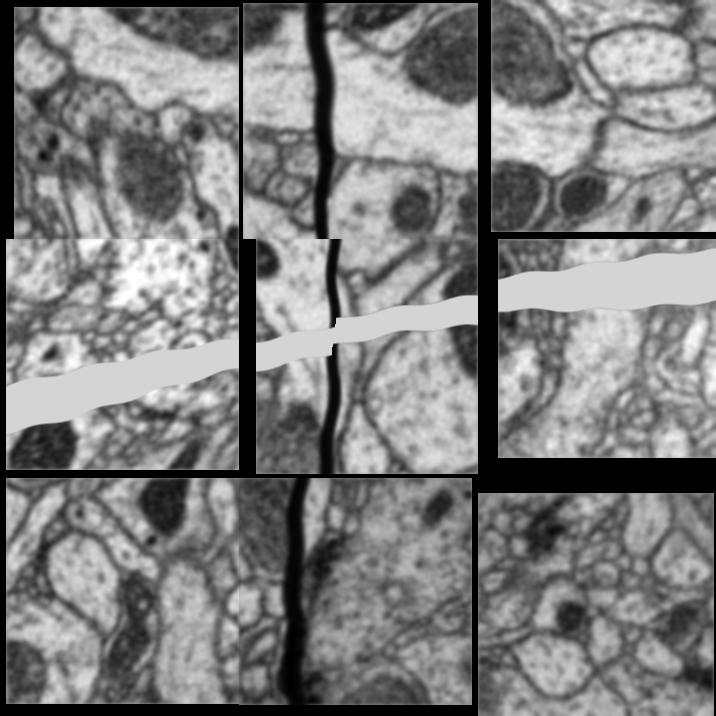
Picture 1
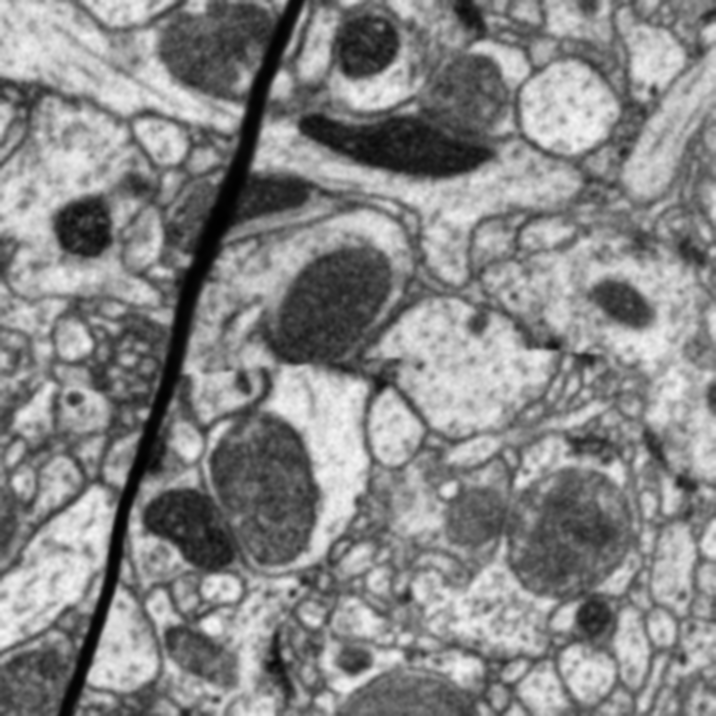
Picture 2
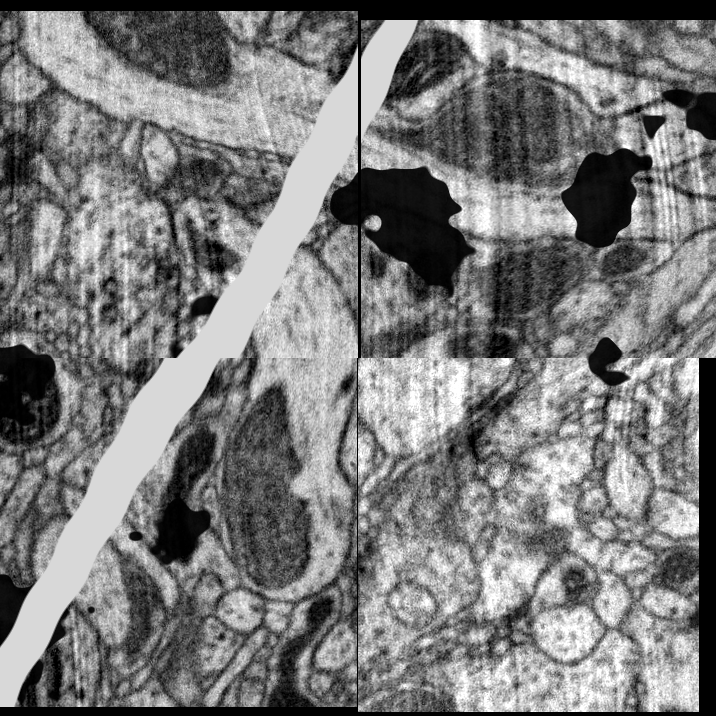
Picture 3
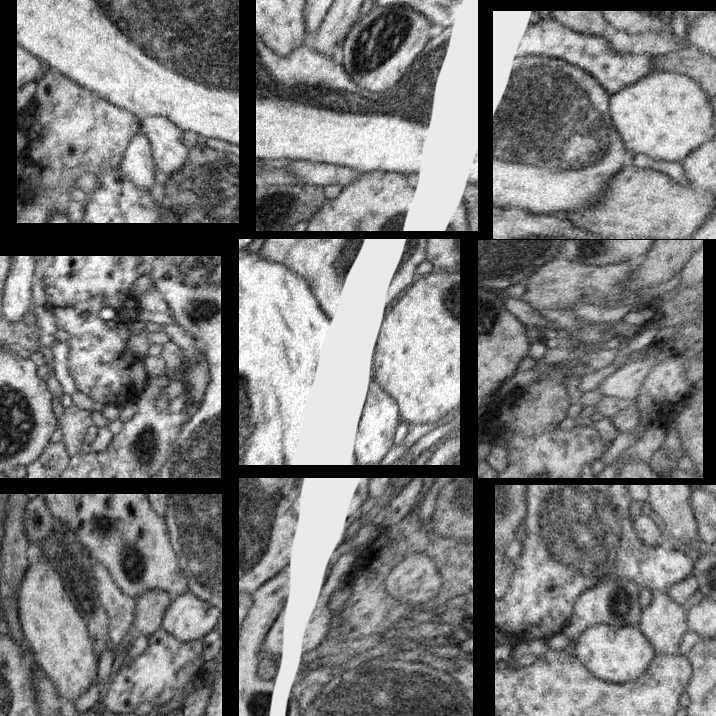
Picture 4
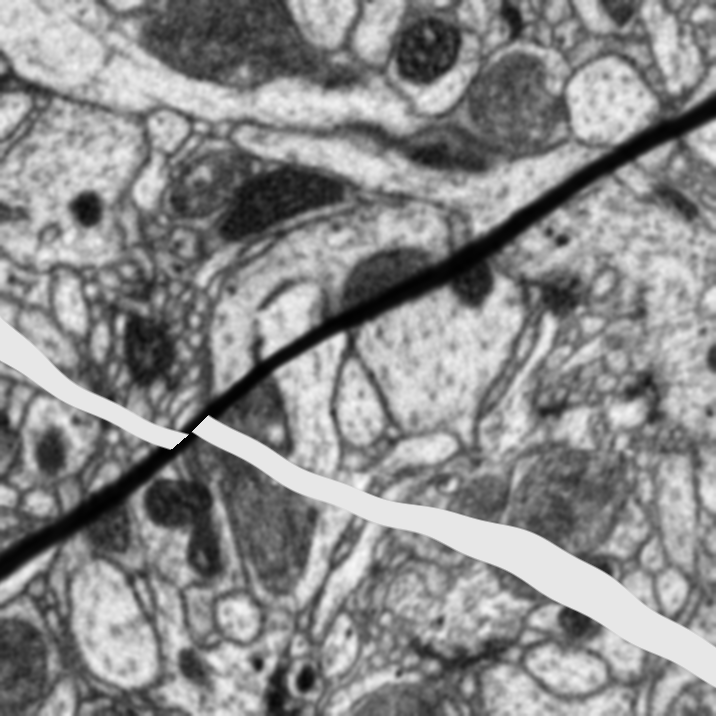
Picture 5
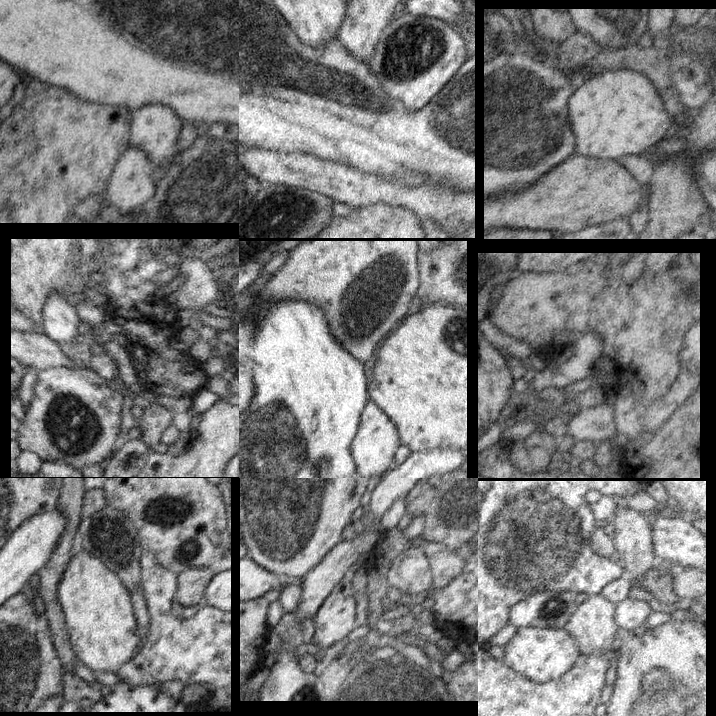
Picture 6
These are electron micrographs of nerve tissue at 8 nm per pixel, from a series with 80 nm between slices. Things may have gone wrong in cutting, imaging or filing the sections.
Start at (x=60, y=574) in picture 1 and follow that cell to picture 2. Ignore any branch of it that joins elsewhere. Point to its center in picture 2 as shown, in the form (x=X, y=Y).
(x=112, y=645)

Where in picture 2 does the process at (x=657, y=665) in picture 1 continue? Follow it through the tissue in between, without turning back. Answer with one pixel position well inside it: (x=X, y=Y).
(x=662, y=627)

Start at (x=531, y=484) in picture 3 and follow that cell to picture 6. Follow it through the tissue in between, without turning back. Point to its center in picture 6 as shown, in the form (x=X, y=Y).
(x=534, y=525)

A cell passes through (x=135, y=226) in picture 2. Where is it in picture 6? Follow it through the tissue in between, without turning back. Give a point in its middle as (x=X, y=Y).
(x=130, y=186)

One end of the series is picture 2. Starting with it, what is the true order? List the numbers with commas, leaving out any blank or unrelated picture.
2, 5, 6, 4, 3, 1

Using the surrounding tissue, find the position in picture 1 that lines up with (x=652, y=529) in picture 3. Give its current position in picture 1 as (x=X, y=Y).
(x=660, y=582)

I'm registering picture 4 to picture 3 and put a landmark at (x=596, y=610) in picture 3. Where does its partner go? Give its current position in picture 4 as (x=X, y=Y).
(x=645, y=621)

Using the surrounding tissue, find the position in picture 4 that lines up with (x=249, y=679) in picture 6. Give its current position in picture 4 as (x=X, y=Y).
(x=198, y=715)

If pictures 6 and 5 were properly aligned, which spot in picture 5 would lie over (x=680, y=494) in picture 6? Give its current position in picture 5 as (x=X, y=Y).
(x=688, y=414)

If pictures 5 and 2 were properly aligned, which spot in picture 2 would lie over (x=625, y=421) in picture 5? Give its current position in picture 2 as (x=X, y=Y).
(x=656, y=476)

